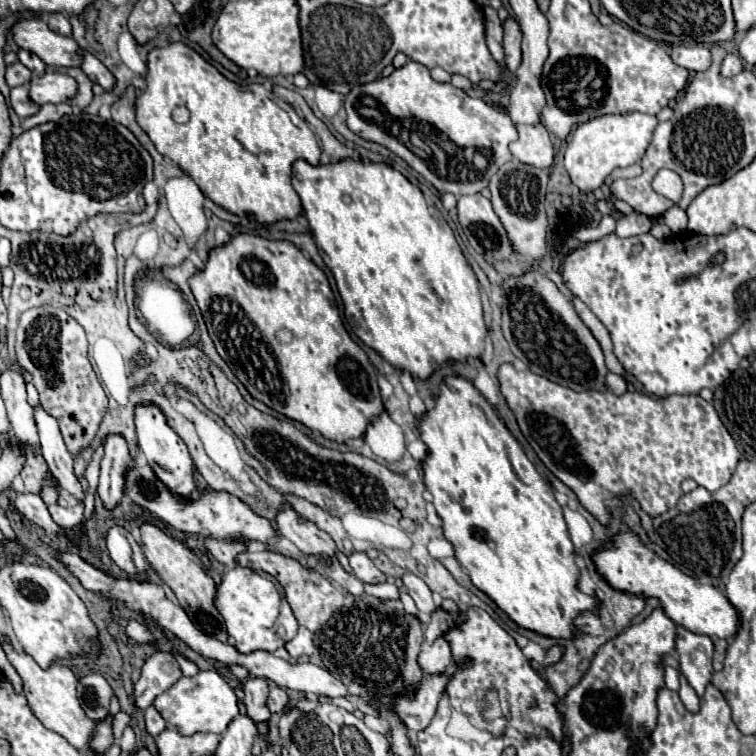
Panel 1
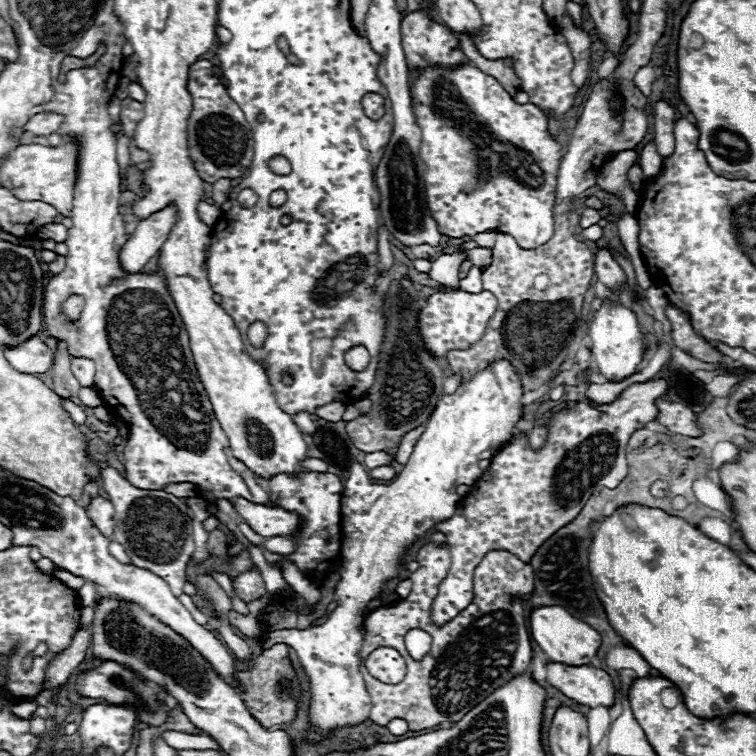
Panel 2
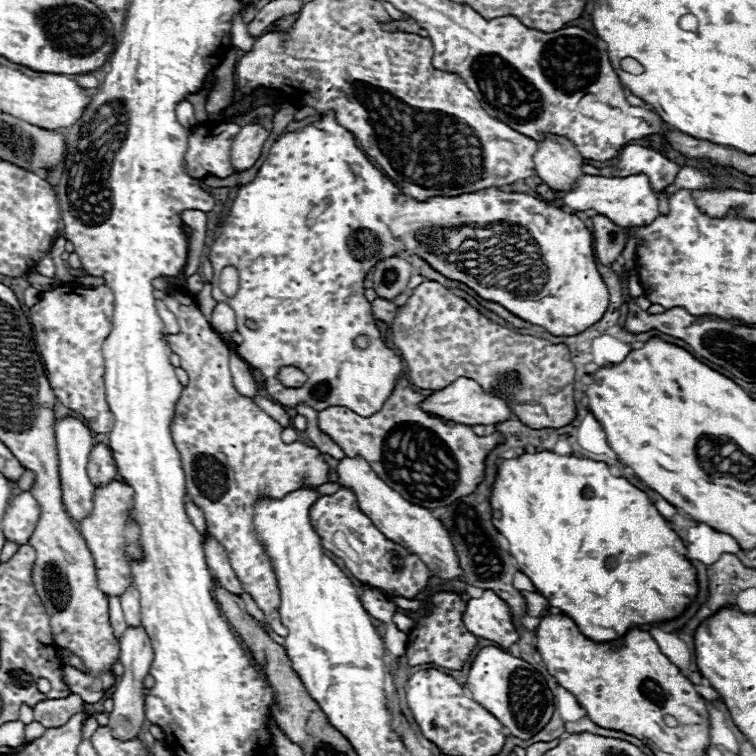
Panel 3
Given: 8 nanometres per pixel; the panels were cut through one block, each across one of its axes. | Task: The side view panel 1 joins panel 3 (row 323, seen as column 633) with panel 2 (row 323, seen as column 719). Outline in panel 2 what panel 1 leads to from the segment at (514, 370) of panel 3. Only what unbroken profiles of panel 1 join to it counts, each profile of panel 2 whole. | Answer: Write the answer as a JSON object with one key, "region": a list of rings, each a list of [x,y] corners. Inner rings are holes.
{"region":[[[444,290],[428,296],[426,306],[418,312],[418,334],[424,348],[434,356],[442,358],[450,350],[466,350],[476,344],[486,328],[490,318],[496,312],[496,298],[490,292],[468,294],[464,290]]]}

